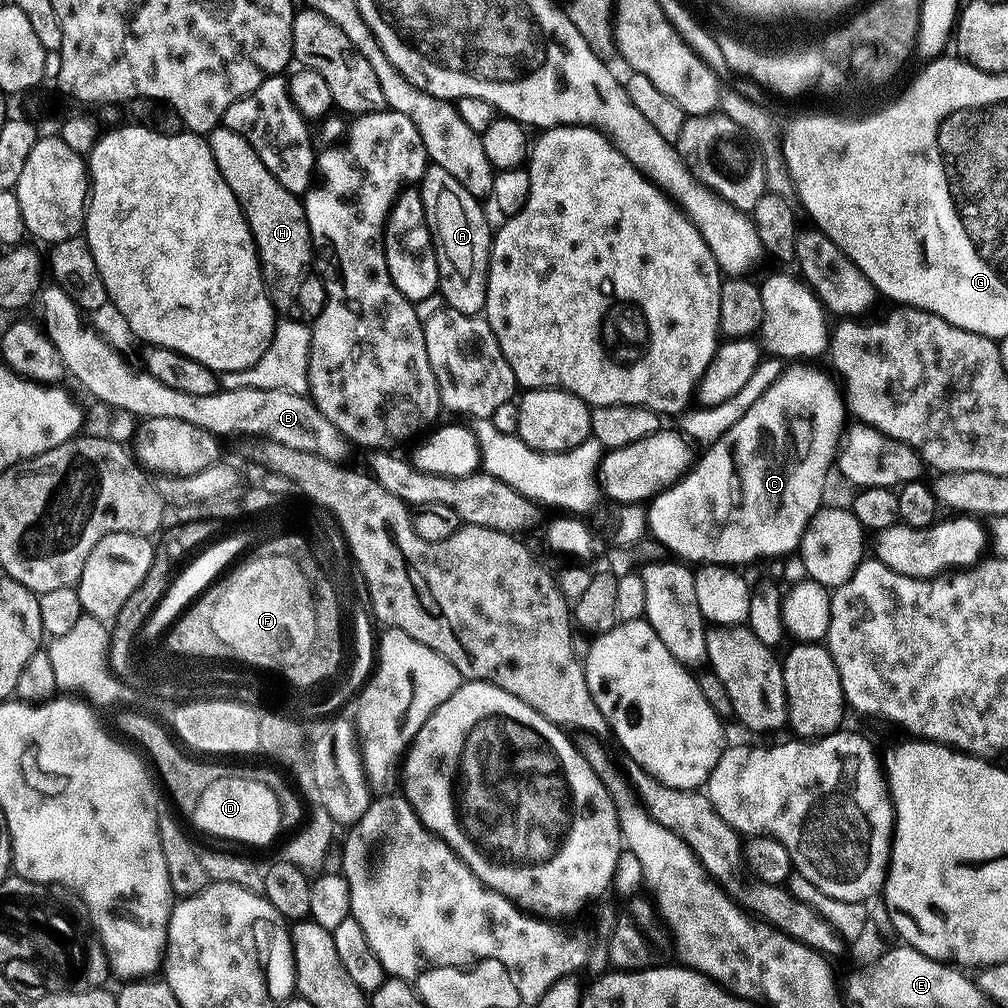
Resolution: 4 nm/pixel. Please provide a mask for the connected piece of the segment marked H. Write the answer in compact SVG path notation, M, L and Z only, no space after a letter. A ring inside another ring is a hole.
M223 126L207 133L206 139L210 150L214 154L214 162L226 178L226 186L234 194L234 198L240 203L242 214L246 218L248 228L252 231L252 237L256 243L256 253L260 256L260 270L264 274L264 286L268 289L268 296L272 299L272 307L276 309L281 317L301 322L311 322L324 309L324 282L314 267L314 249L312 246L312 235L306 222L306 214L301 197L294 195L270 170L266 170L266 162L258 158L254 146L242 138L234 130Z

